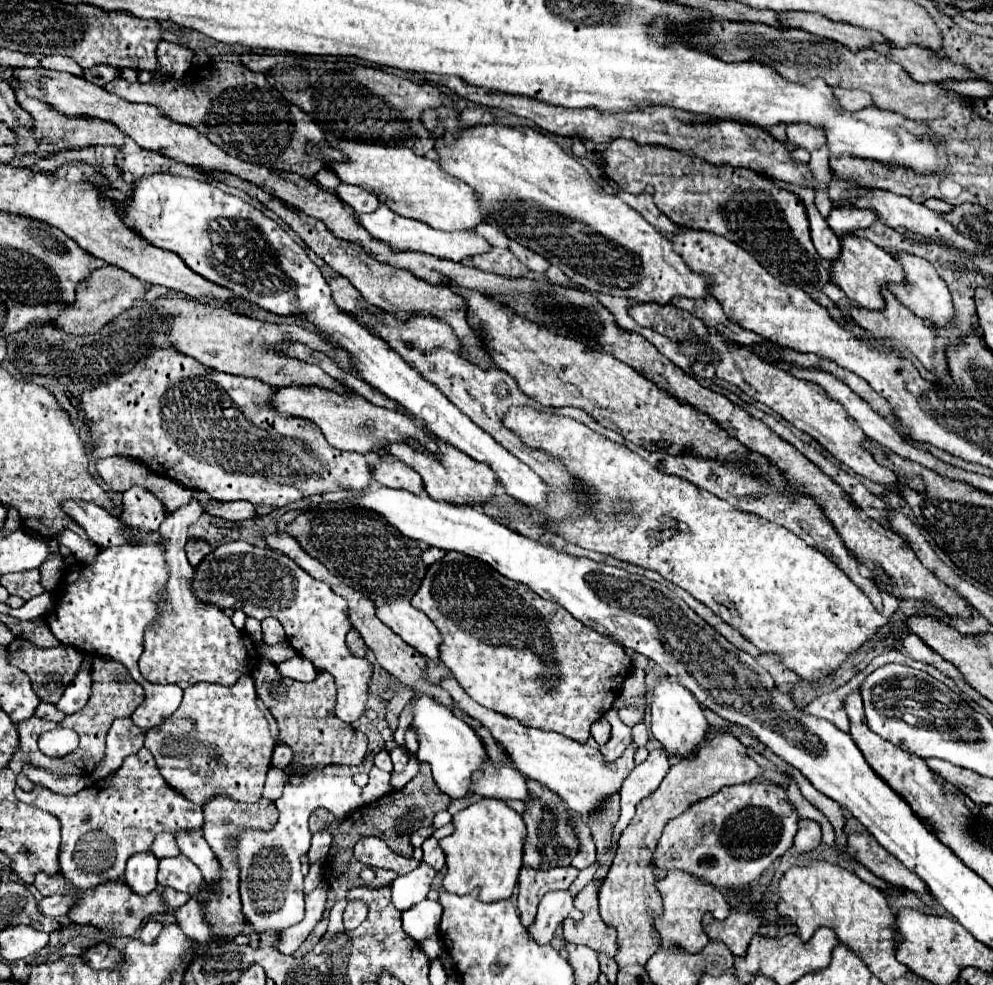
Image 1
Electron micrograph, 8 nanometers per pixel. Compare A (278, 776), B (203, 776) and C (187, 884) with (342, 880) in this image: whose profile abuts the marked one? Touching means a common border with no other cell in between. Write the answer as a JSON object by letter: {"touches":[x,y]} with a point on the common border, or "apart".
{"A":"apart","B":"apart","C":"apart"}

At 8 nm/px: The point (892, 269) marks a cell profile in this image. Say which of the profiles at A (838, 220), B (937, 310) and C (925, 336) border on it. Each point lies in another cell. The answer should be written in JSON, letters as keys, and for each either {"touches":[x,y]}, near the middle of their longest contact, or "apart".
{"A":{"touches":[848,233]},"B":{"touches":[901,270]},"C":{"touches":[882,299]}}

